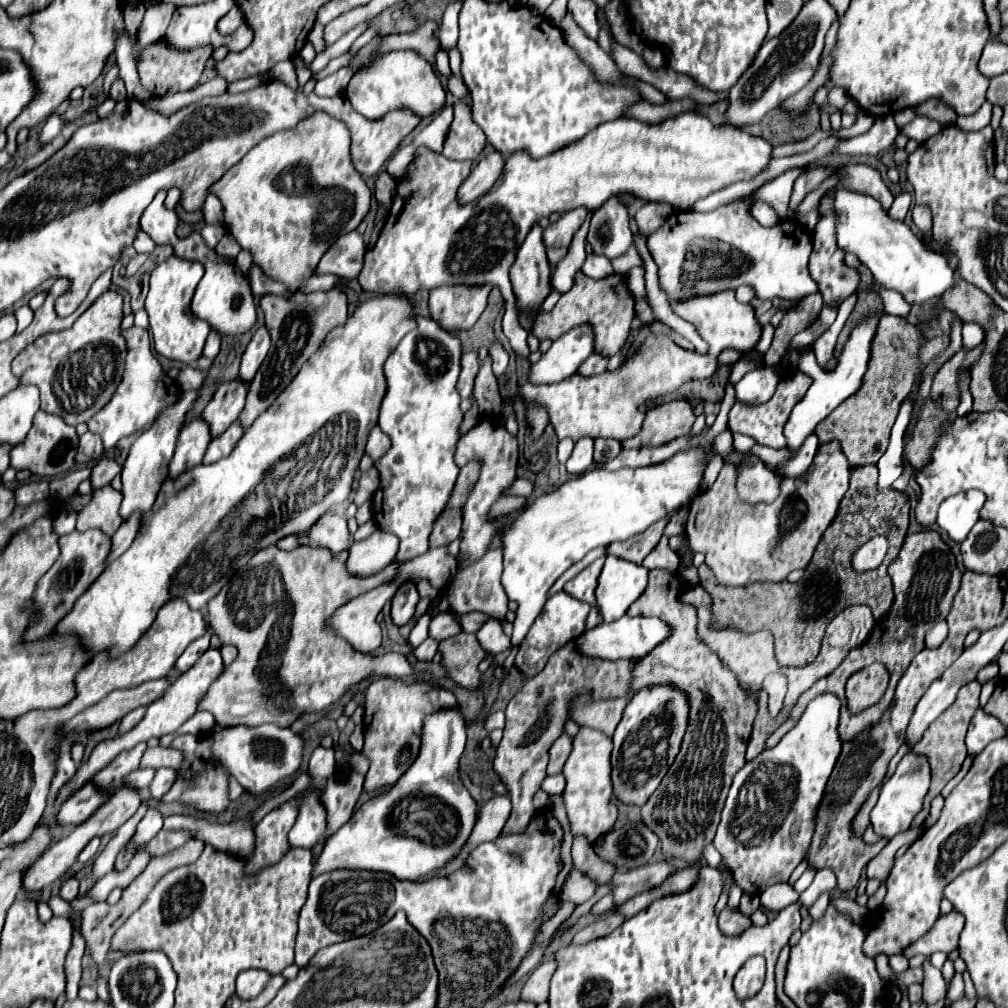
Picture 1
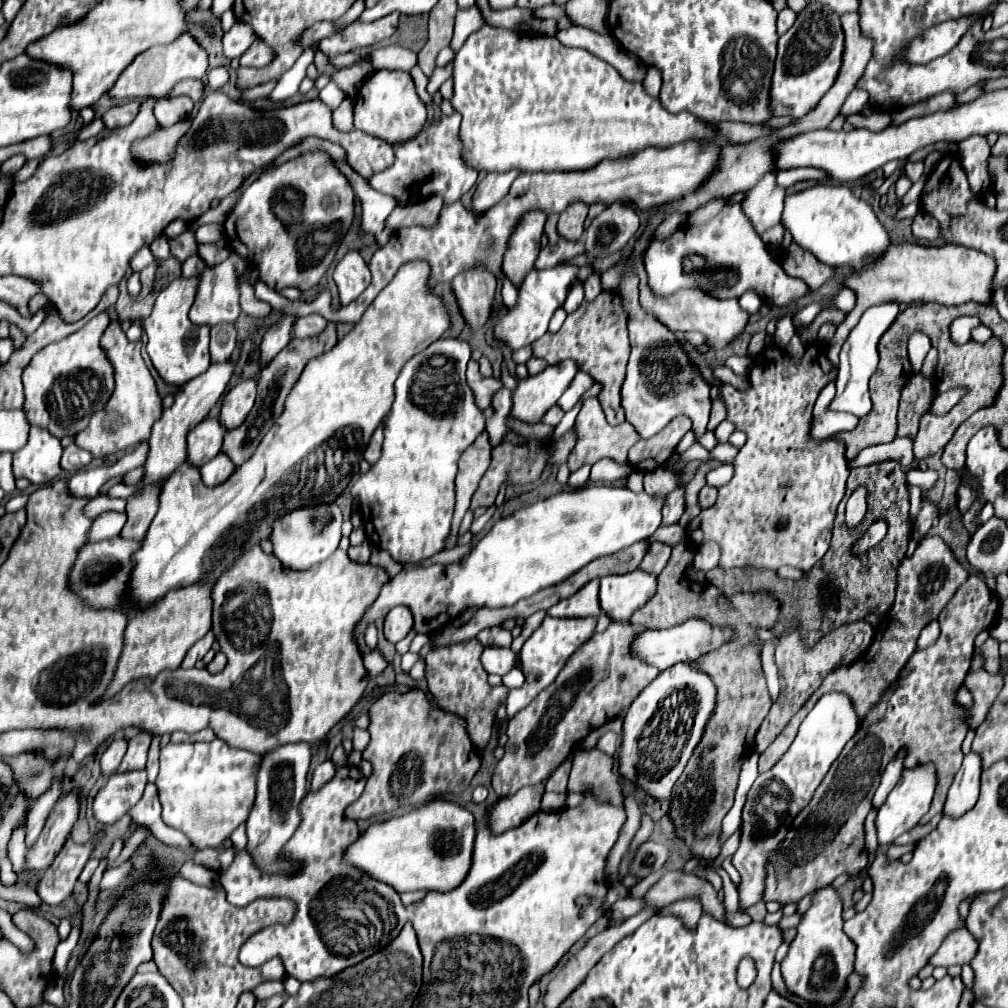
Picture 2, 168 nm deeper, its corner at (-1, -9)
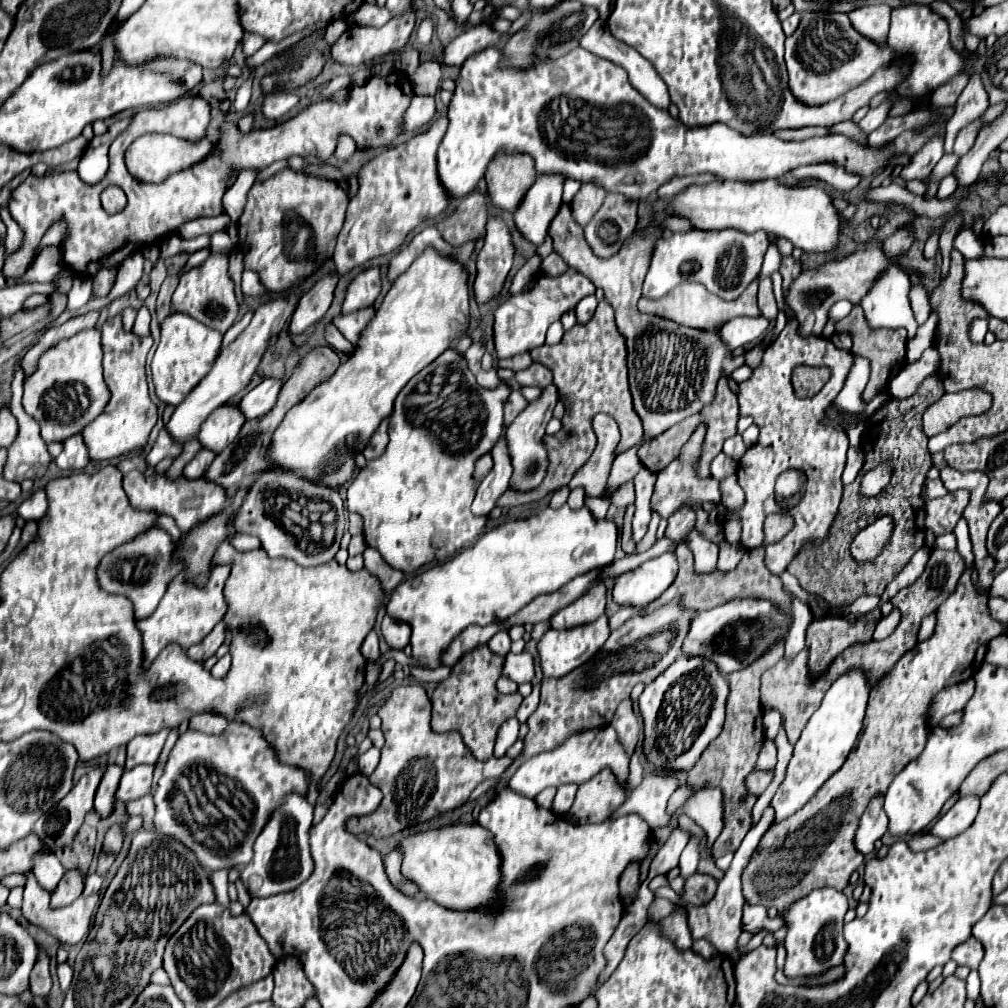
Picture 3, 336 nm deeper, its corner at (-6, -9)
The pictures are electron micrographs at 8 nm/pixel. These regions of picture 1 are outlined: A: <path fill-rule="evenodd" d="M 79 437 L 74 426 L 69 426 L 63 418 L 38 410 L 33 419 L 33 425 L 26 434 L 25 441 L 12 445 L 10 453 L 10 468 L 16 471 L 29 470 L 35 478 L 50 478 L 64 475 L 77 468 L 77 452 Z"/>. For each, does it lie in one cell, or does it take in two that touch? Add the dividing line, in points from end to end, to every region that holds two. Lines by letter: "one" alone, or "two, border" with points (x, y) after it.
A: one

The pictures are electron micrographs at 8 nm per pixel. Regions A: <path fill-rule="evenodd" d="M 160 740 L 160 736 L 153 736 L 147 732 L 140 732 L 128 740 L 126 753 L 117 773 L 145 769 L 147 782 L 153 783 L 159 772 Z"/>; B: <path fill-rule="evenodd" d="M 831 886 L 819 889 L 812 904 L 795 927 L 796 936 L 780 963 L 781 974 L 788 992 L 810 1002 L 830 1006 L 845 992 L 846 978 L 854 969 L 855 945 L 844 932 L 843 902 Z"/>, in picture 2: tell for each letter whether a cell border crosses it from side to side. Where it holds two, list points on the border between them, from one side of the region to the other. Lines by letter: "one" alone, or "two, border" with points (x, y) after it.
A: two, border (153, 736), (149, 744), (145, 768)
B: one

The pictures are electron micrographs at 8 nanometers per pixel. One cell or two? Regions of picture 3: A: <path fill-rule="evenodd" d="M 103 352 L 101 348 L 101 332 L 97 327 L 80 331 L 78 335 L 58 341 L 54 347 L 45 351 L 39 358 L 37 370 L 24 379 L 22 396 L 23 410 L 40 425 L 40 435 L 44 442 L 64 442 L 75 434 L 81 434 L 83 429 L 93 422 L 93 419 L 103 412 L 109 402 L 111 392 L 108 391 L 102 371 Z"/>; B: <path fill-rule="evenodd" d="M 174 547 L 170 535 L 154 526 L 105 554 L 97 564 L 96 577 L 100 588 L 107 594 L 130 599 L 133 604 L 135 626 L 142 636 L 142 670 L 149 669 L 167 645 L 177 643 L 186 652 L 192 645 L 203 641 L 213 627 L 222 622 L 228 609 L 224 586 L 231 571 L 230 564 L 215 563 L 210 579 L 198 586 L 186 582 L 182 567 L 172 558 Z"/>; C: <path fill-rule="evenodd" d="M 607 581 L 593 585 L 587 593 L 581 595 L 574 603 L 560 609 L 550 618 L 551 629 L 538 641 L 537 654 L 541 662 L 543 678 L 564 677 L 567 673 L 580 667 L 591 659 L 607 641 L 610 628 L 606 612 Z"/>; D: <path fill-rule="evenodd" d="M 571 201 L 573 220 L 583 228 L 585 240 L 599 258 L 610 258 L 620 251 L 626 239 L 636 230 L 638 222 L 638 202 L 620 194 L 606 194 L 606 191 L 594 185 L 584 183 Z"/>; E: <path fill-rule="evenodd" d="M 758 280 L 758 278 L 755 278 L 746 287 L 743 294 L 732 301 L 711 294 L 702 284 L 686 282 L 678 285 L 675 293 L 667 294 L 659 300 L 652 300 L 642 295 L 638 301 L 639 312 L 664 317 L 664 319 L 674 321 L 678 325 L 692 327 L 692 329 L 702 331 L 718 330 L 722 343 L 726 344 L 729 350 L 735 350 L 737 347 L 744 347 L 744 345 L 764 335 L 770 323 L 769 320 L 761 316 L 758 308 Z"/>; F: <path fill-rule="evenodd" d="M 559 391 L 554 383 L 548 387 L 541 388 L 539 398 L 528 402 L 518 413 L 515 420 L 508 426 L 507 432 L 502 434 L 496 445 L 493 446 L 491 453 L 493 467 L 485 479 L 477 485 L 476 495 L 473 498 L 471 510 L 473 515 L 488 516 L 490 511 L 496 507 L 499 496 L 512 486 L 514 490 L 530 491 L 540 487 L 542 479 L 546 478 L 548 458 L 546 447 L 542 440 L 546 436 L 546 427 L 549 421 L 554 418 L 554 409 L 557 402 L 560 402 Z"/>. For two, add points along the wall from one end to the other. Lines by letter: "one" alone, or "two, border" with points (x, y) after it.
A: one
B: two, border (181, 573), (179, 572), (168, 583), (164, 594), (154, 610), (147, 616), (136, 619)
C: two, border (604, 614), (601, 614), (594, 621), (584, 622), (581, 625), (566, 629), (552, 628)
D: two, border (607, 195), (595, 212), (584, 228)
E: two, border (760, 316), (739, 315), (733, 317), (727, 320), (719, 330)
F: two, border (505, 433), (507, 450), (511, 461), (510, 485)

